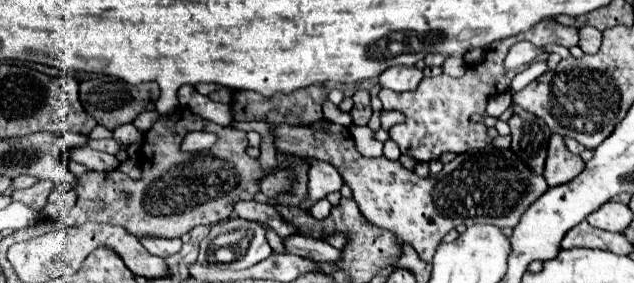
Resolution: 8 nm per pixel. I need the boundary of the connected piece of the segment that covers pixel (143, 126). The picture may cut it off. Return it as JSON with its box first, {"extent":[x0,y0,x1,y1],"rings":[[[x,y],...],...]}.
{"extent":[133,109,159,133],"rings":[[[153,109],[153,111],[145,111],[145,113],[141,113],[141,115],[137,115],[137,119],[133,121],[133,125],[141,131],[141,133],[145,133],[149,127],[153,127],[153,121],[159,117],[159,111],[157,109]]]}

